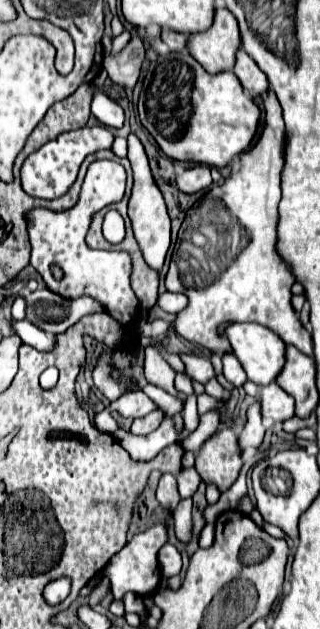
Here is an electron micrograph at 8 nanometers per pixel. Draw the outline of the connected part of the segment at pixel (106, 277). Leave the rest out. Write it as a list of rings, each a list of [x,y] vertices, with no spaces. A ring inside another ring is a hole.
[[[96,159],[94,163],[90,163],[88,167],[88,173],[86,173],[86,179],[84,179],[84,185],[82,185],[82,191],[80,191],[80,199],[78,203],[68,209],[68,211],[50,211],[50,209],[32,209],[26,213],[26,221],[28,221],[28,235],[30,235],[30,243],[34,245],[32,249],[32,261],[30,265],[42,275],[44,283],[48,285],[48,289],[64,295],[64,297],[80,297],[80,295],[90,295],[90,297],[96,297],[104,307],[106,307],[106,313],[110,313],[116,321],[120,321],[124,327],[136,327],[136,315],[138,315],[138,299],[130,287],[130,255],[124,253],[124,251],[92,251],[90,247],[84,247],[86,245],[86,233],[90,229],[90,223],[92,223],[92,217],[106,205],[110,203],[116,203],[124,197],[124,189],[126,189],[126,171],[120,163],[116,161],[108,161],[108,159]],[[50,265],[60,265],[64,269],[64,279],[62,281],[56,281],[50,273]]]

